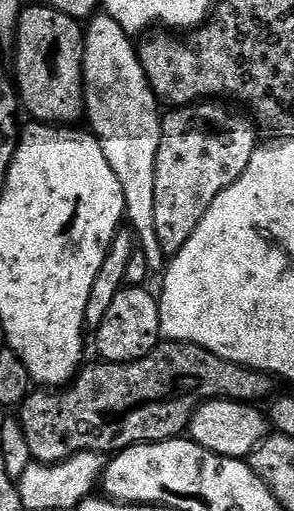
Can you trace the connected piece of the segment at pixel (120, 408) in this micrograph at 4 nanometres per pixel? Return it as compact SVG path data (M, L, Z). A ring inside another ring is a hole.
M161 341L153 351L147 353L145 357L139 360L132 360L130 363L109 363L96 361L88 367L82 366L77 374L73 376L71 382L64 389L33 389L26 396L24 403L19 407L19 418L21 421L23 433L26 434L27 443L30 446L32 458L38 463L61 463L71 456L77 455L80 451L95 451L98 453L116 453L125 450L126 447L134 447L137 443L162 443L167 438L165 431L165 422L172 417L173 411L169 407L189 407L193 409L202 401L211 399L234 399L236 403L260 404L260 399L268 400L274 394L273 383L274 376L257 371L254 367L245 367L235 359L224 359L207 349L203 349L194 343L175 343L172 341Z

